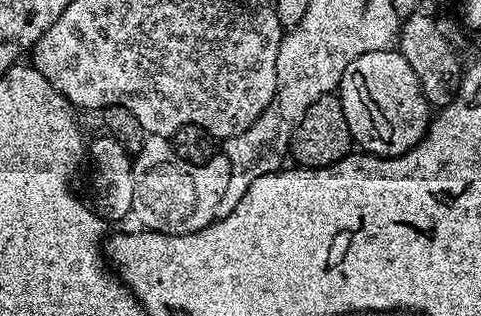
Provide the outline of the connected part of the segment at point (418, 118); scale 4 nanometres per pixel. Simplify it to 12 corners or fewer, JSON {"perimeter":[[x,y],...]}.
{"perimeter":[[398,49],[365,52],[338,96],[360,151],[396,158],[433,110]]}

